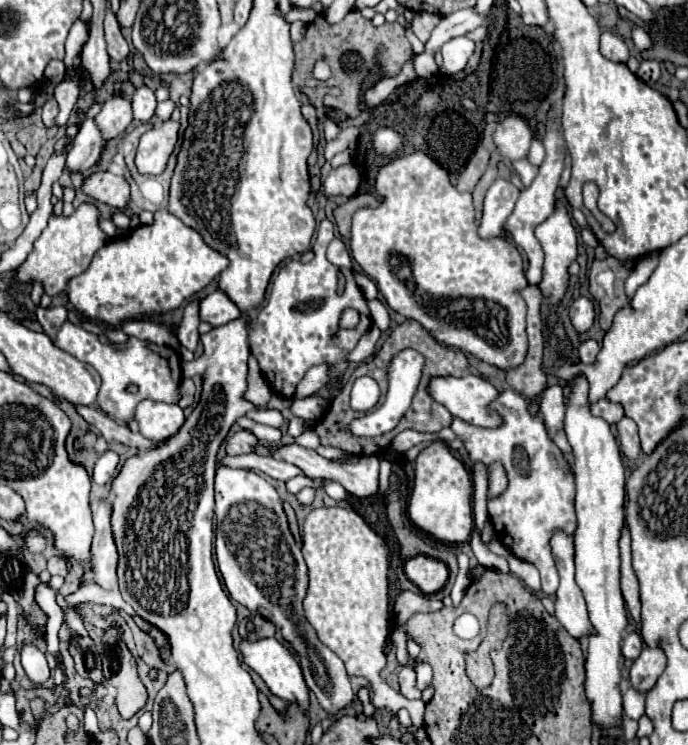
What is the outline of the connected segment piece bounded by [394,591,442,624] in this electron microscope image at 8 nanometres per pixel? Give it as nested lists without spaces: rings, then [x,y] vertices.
[[[402,591],[394,602],[394,614],[398,624],[406,624],[408,618],[416,612],[434,612],[440,608],[442,604],[438,600],[426,600],[426,596],[414,594],[412,591]]]

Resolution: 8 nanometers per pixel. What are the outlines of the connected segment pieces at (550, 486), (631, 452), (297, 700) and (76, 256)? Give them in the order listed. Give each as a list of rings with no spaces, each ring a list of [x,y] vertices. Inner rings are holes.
[[[502,392],[492,402],[492,408],[498,410],[504,418],[504,424],[500,428],[486,430],[454,418],[452,430],[458,438],[464,440],[472,462],[484,462],[486,466],[494,462],[504,464],[510,484],[504,494],[488,500],[488,512],[496,536],[512,554],[534,564],[540,570],[544,596],[554,596],[558,590],[558,570],[554,564],[550,538],[556,530],[562,530],[566,536],[574,536],[574,474],[570,470],[570,464],[564,460],[564,454],[552,442],[544,418],[538,414],[530,414],[528,402],[518,392]]]
[[[622,418],[618,422],[618,438],[620,438],[620,448],[628,456],[628,460],[638,460],[642,448],[640,448],[640,438],[638,438],[638,426],[632,418]]]
[[[242,638],[240,644],[238,644],[238,650],[242,654],[244,664],[250,666],[254,672],[258,672],[262,676],[262,680],[266,682],[266,686],[270,688],[272,694],[308,710],[308,706],[310,706],[308,686],[304,682],[304,676],[302,676],[298,662],[294,660],[294,654],[288,650],[288,646],[284,642],[280,642],[276,638],[256,638],[256,640]]]
[[[84,202],[74,210],[74,214],[58,216],[58,218],[52,216],[48,220],[48,226],[44,228],[42,236],[34,242],[34,250],[28,254],[26,262],[18,268],[16,280],[18,282],[40,280],[44,284],[44,292],[50,296],[56,296],[68,286],[70,278],[82,274],[90,266],[92,256],[106,242],[108,242],[108,236],[100,228],[98,208],[90,202]]]

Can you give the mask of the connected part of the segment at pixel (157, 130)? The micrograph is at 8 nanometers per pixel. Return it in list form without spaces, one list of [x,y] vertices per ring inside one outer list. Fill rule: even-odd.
[[[164,120],[160,126],[148,130],[136,152],[136,166],[140,174],[162,174],[174,146],[178,142],[180,122]]]

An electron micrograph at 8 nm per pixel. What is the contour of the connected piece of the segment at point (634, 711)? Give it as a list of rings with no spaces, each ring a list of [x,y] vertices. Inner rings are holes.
[[[626,688],[623,691],[623,708],[624,716],[638,721],[638,718],[644,714],[644,700],[646,694],[634,690],[634,688]]]

